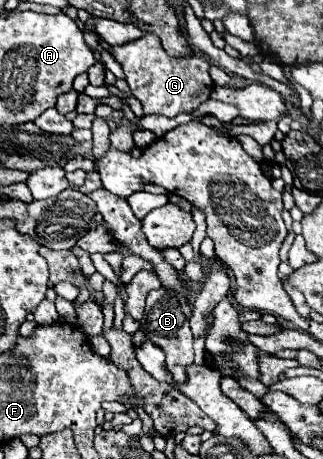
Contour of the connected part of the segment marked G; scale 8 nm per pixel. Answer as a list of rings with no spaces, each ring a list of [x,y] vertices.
[[[144,33],[140,39],[112,47],[110,55],[122,65],[126,73],[126,83],[130,85],[130,93],[142,103],[144,115],[164,115],[176,117],[178,113],[190,113],[200,103],[208,101],[210,91],[214,87],[208,67],[210,63],[200,55],[190,55],[184,59],[174,59],[166,55],[160,45],[160,39],[152,33]]]

